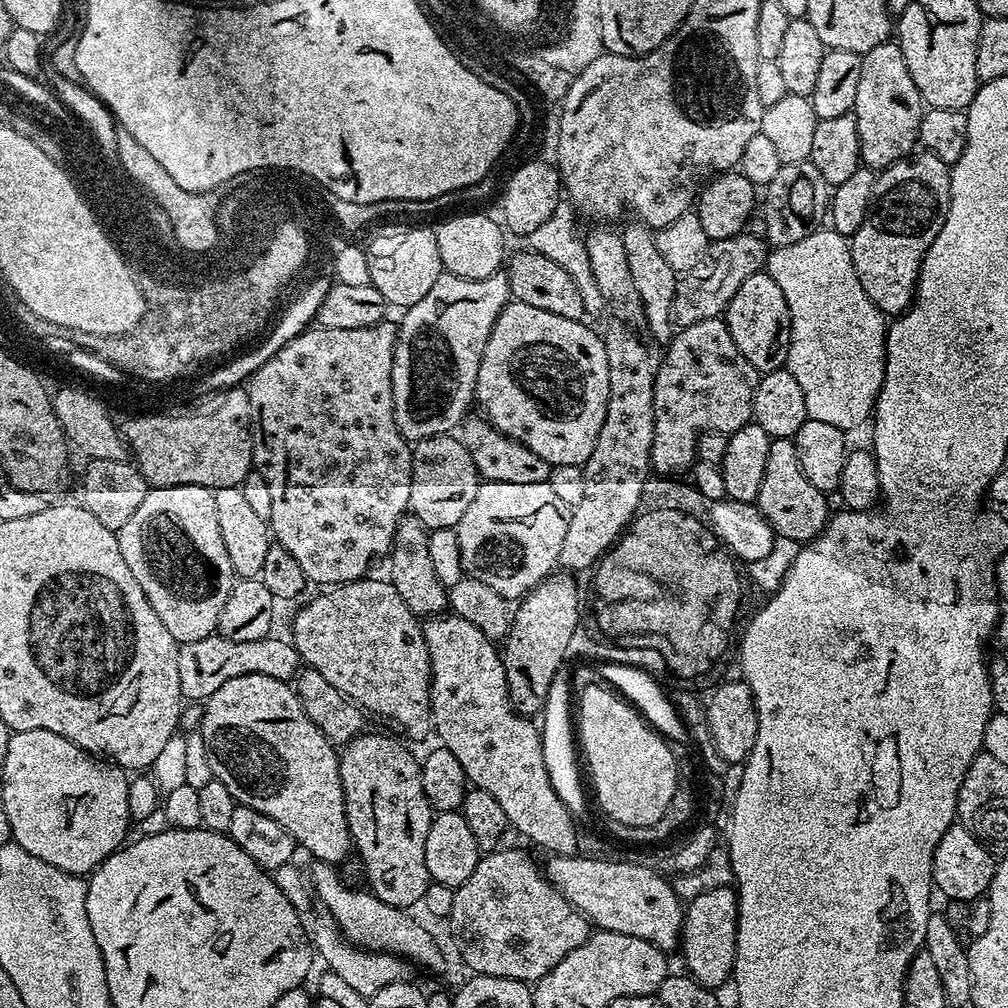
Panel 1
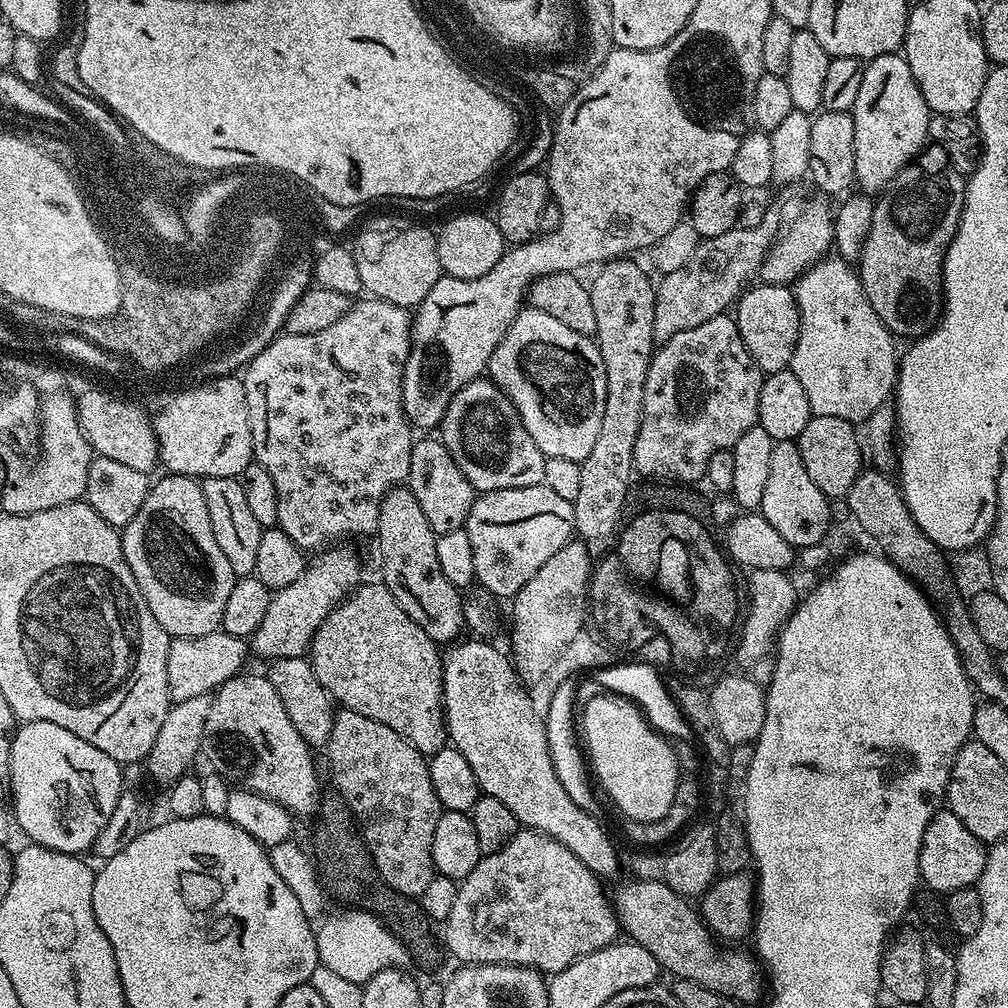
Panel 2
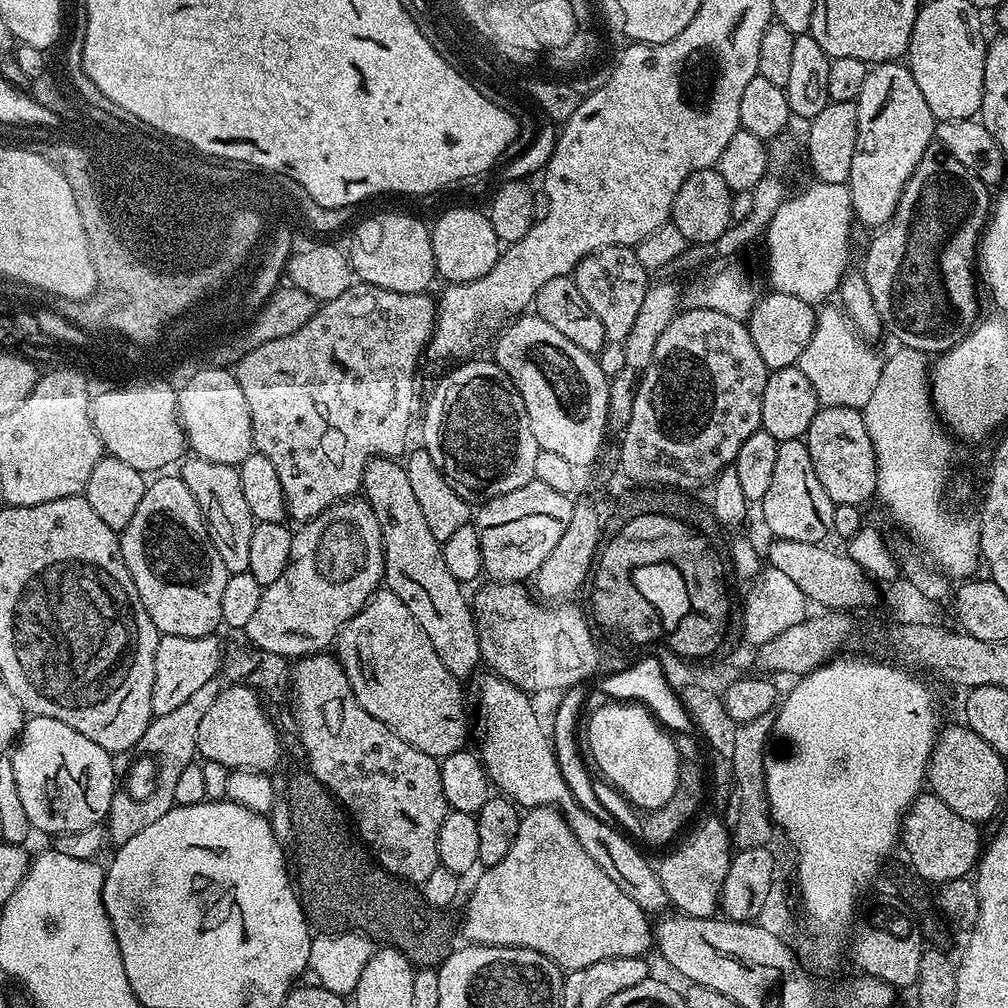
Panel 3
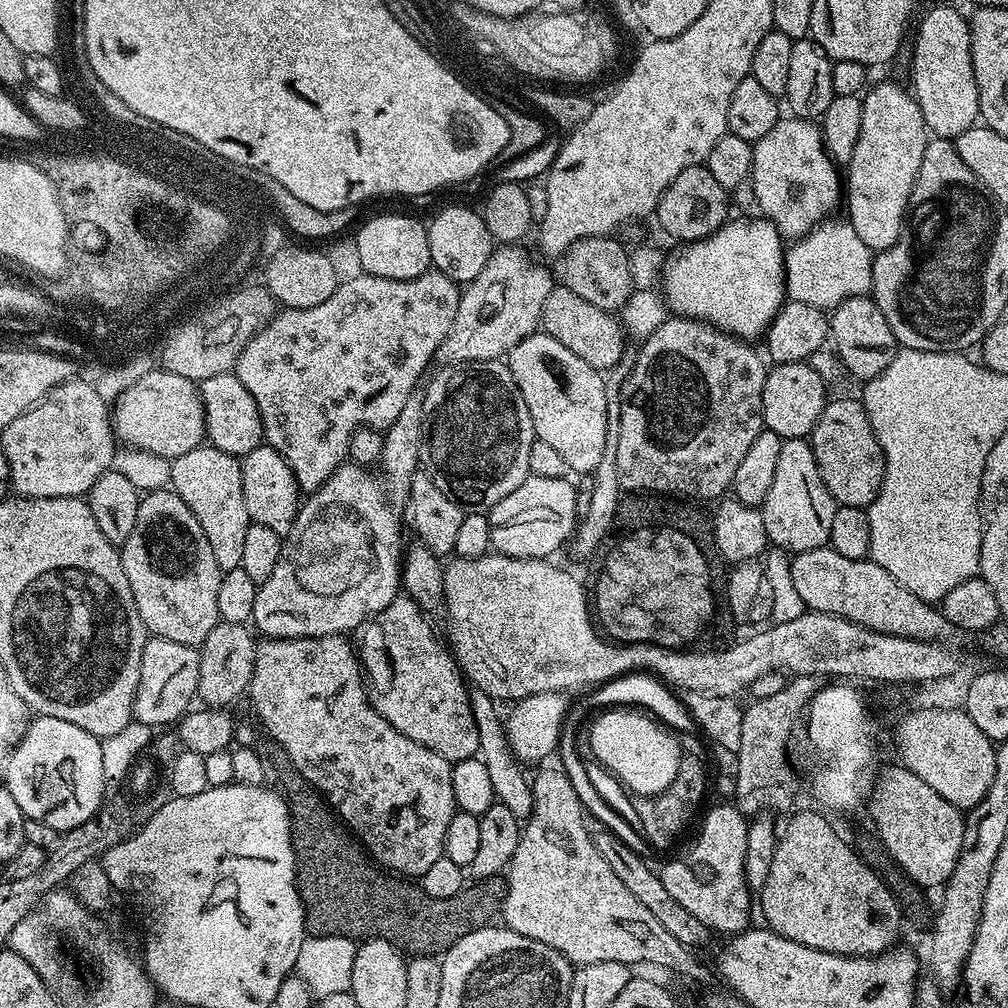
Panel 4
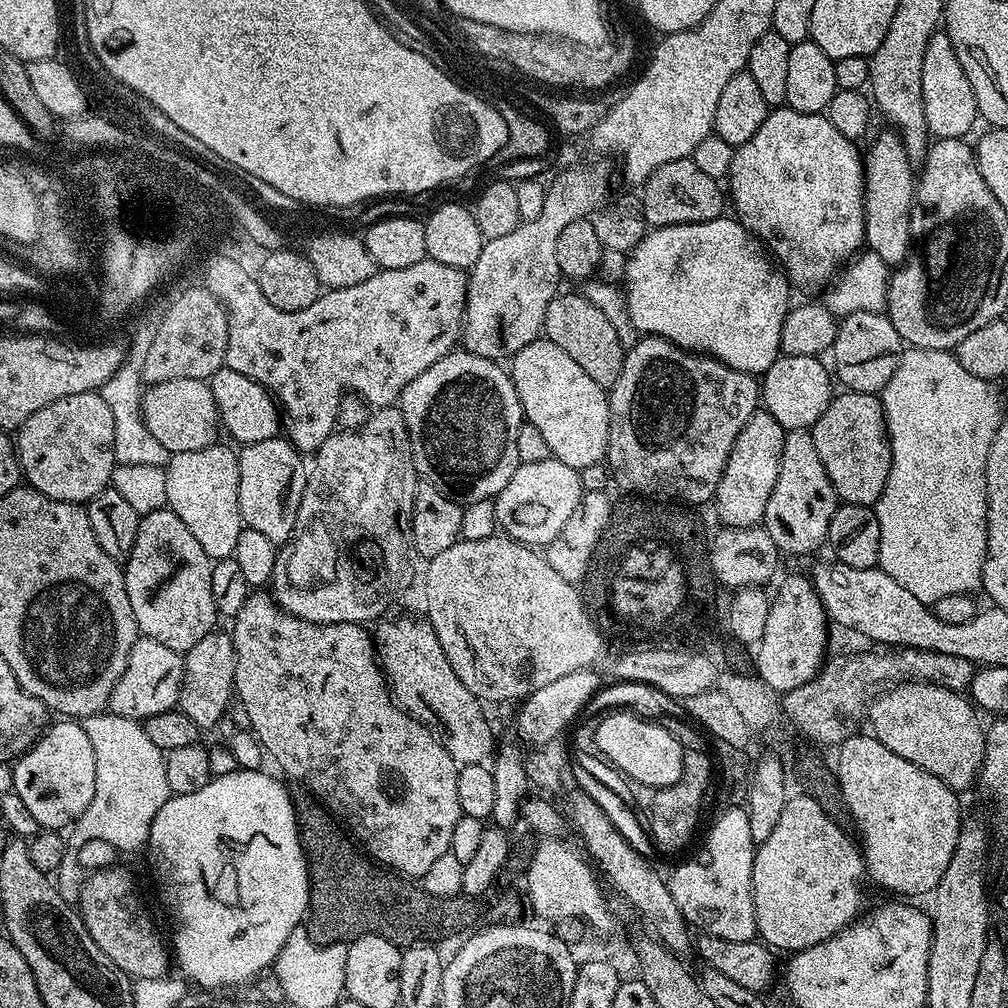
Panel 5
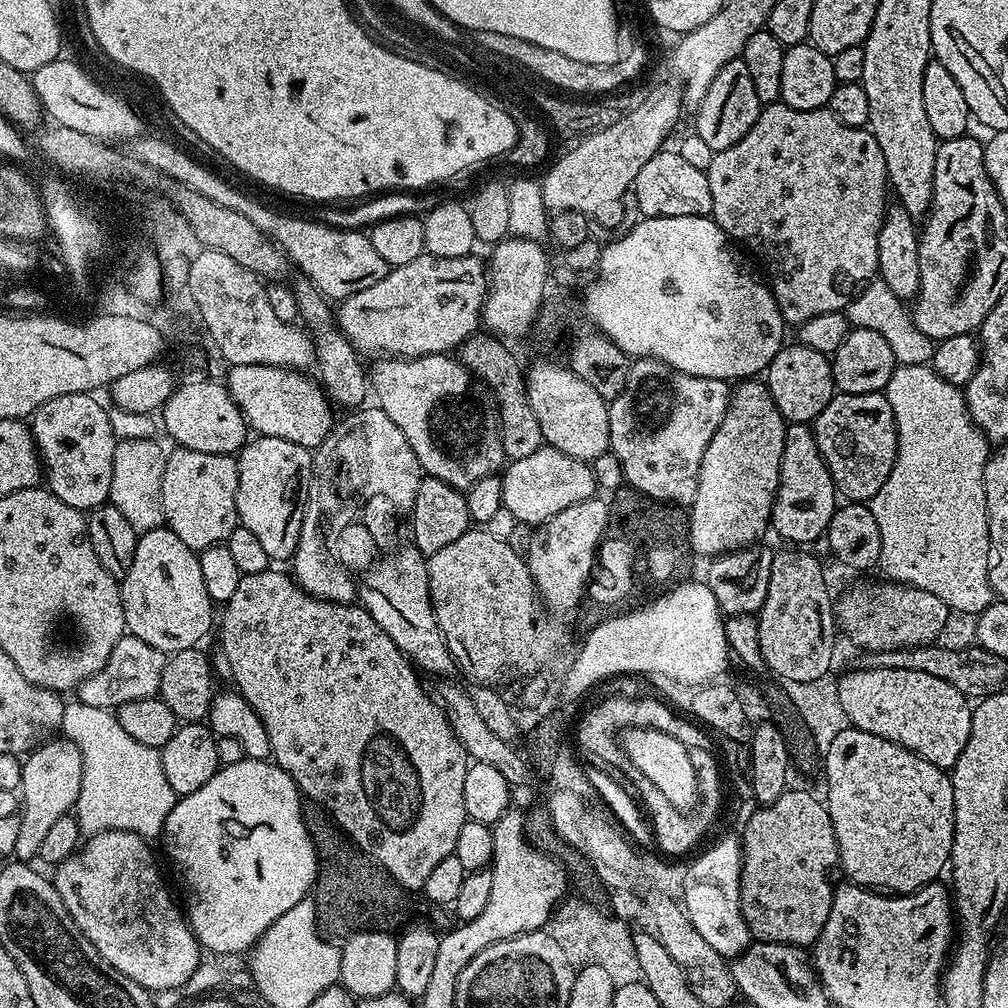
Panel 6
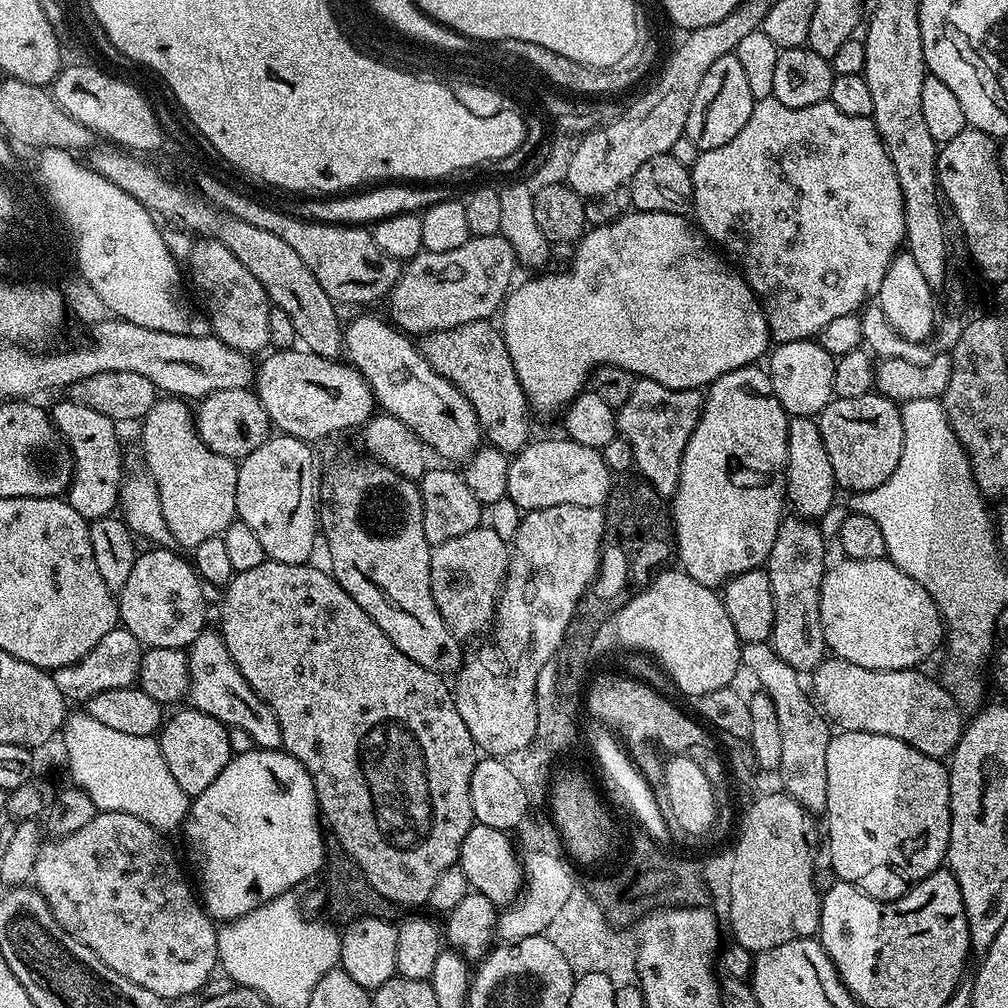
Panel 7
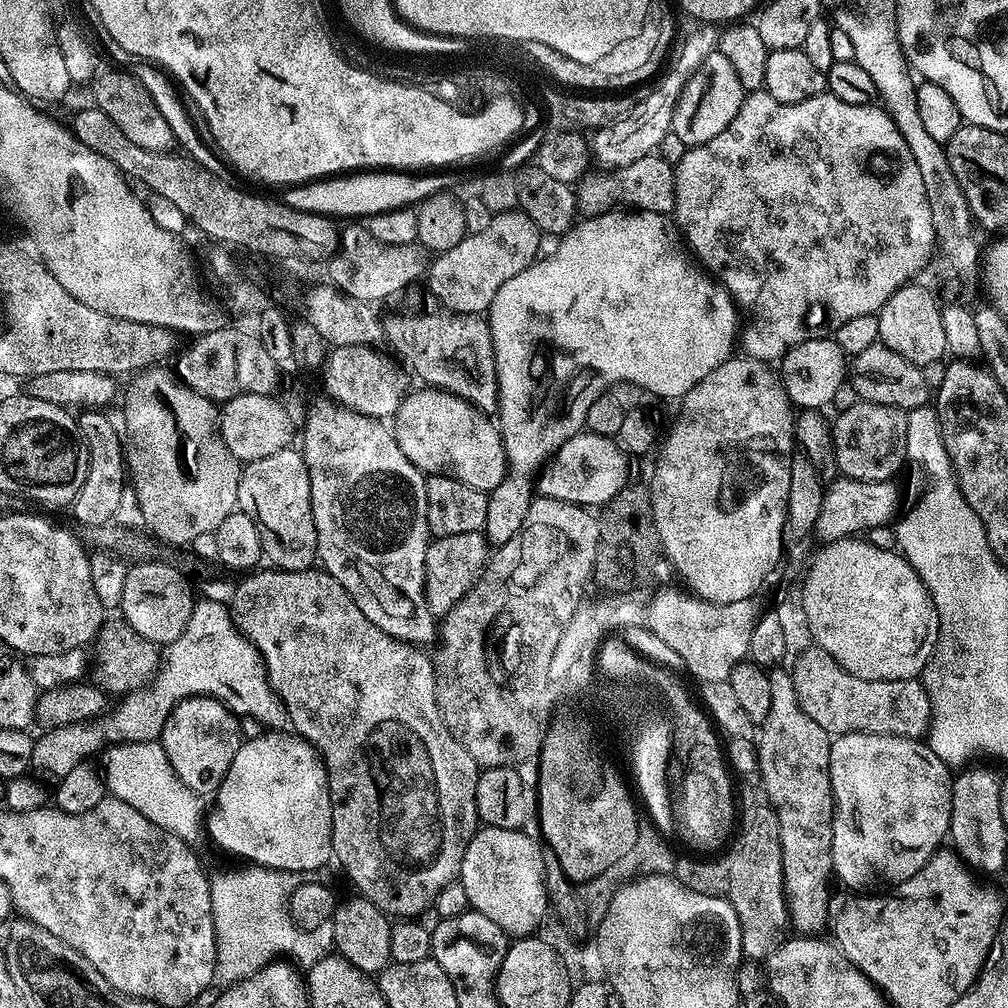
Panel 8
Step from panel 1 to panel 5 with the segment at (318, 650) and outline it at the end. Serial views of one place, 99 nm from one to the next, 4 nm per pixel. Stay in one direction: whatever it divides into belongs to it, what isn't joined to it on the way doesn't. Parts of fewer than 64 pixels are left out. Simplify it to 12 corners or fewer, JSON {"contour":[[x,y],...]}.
{"contour":[[381,619],[393,700],[457,765],[494,752],[485,705],[462,686],[432,623]]}

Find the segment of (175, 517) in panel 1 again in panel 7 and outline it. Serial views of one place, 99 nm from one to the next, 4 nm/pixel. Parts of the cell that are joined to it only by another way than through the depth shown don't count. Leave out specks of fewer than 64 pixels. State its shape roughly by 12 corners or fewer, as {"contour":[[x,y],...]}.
{"contour":[[141,551],[118,620],[148,648],[205,631],[204,591],[179,551]]}

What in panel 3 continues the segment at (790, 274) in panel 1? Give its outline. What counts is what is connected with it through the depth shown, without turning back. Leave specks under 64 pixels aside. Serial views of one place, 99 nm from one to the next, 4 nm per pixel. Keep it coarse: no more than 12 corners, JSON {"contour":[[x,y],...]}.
{"contour":[[839,307],[799,368],[823,407],[863,409],[884,360]]}

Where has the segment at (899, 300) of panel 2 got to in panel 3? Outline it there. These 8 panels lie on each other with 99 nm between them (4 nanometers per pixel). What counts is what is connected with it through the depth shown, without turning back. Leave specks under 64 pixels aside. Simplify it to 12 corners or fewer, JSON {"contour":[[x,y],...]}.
{"contour":[[947,154],[862,262],[883,331],[925,354],[978,323],[989,185]]}

